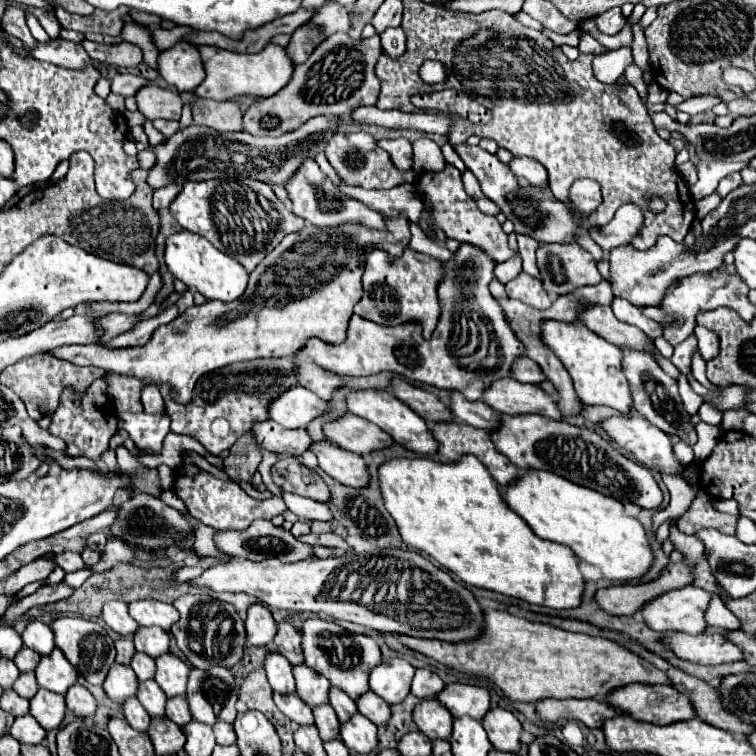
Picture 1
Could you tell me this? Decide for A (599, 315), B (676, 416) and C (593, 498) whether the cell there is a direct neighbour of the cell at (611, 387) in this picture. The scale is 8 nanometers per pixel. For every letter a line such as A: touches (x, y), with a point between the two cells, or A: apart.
A: touches (599, 335)
B: touches (626, 377)
C: apart

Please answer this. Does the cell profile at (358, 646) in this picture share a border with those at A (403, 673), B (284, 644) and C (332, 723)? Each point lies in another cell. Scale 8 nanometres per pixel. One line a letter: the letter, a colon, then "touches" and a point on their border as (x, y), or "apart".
A: touches (370, 672)
B: touches (301, 647)
C: apart

